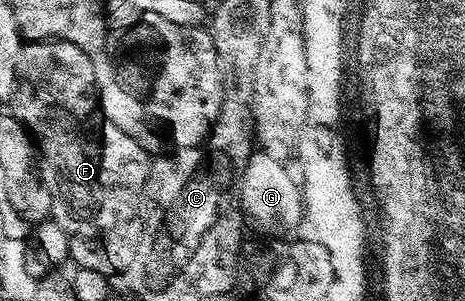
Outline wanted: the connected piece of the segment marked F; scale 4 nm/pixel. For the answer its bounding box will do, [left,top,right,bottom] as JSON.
[17,40,152,278]

